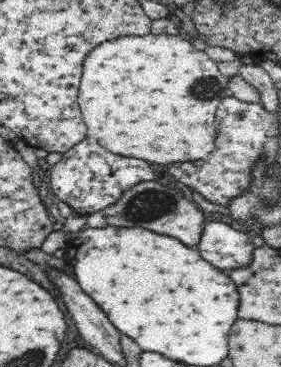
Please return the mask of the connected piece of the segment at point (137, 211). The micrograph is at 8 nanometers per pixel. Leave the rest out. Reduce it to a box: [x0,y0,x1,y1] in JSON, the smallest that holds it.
[86,180,203,247]

